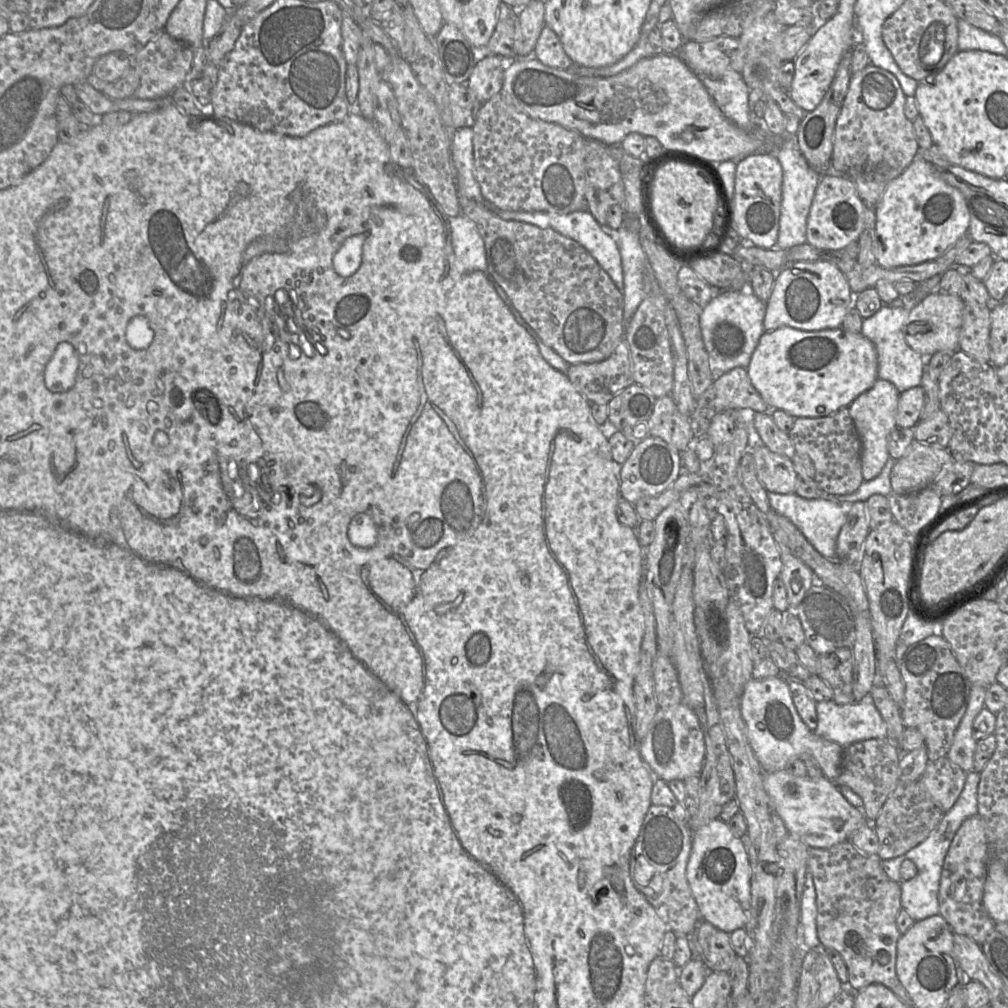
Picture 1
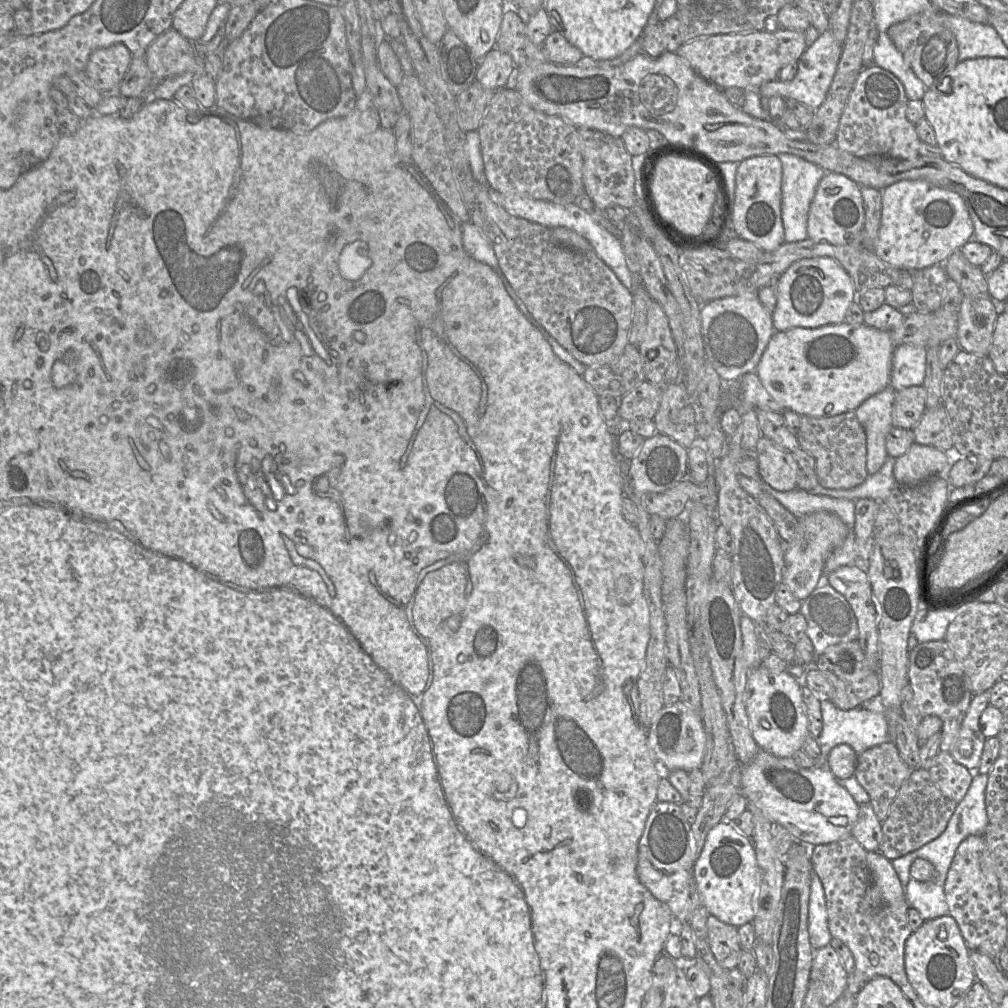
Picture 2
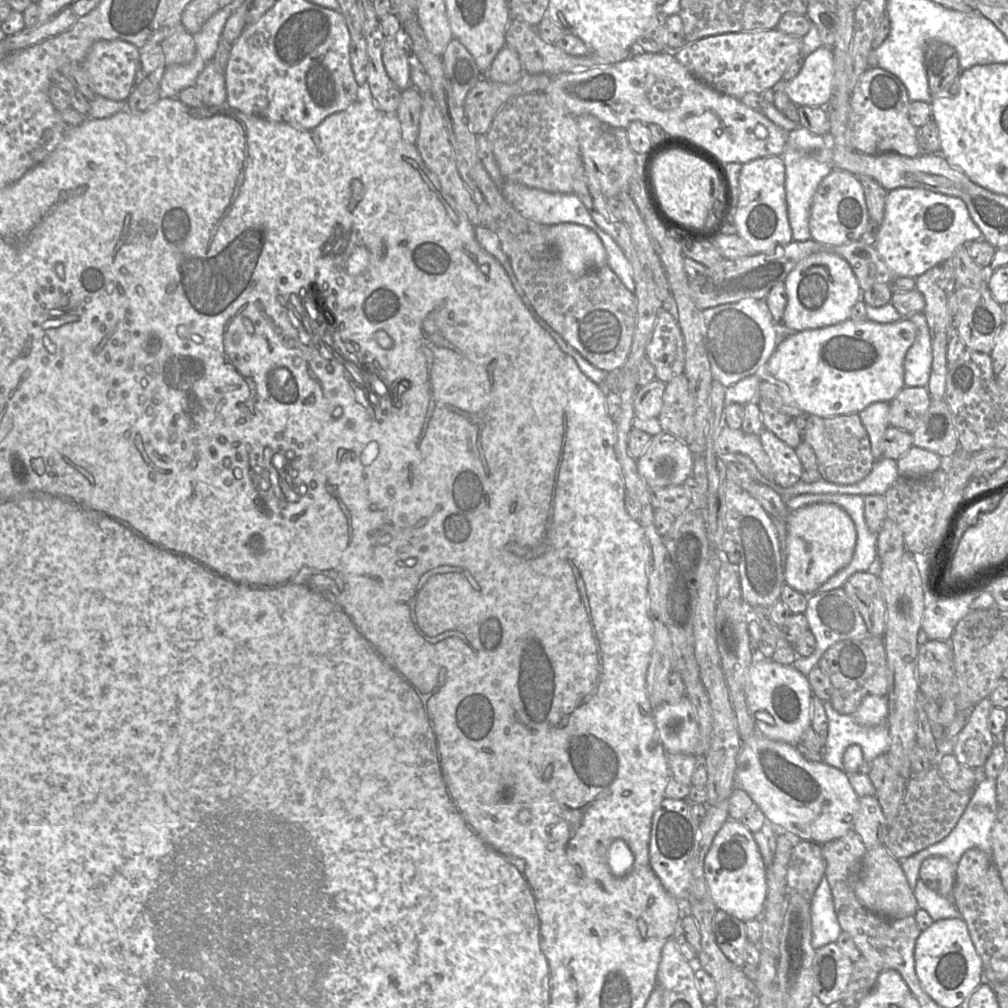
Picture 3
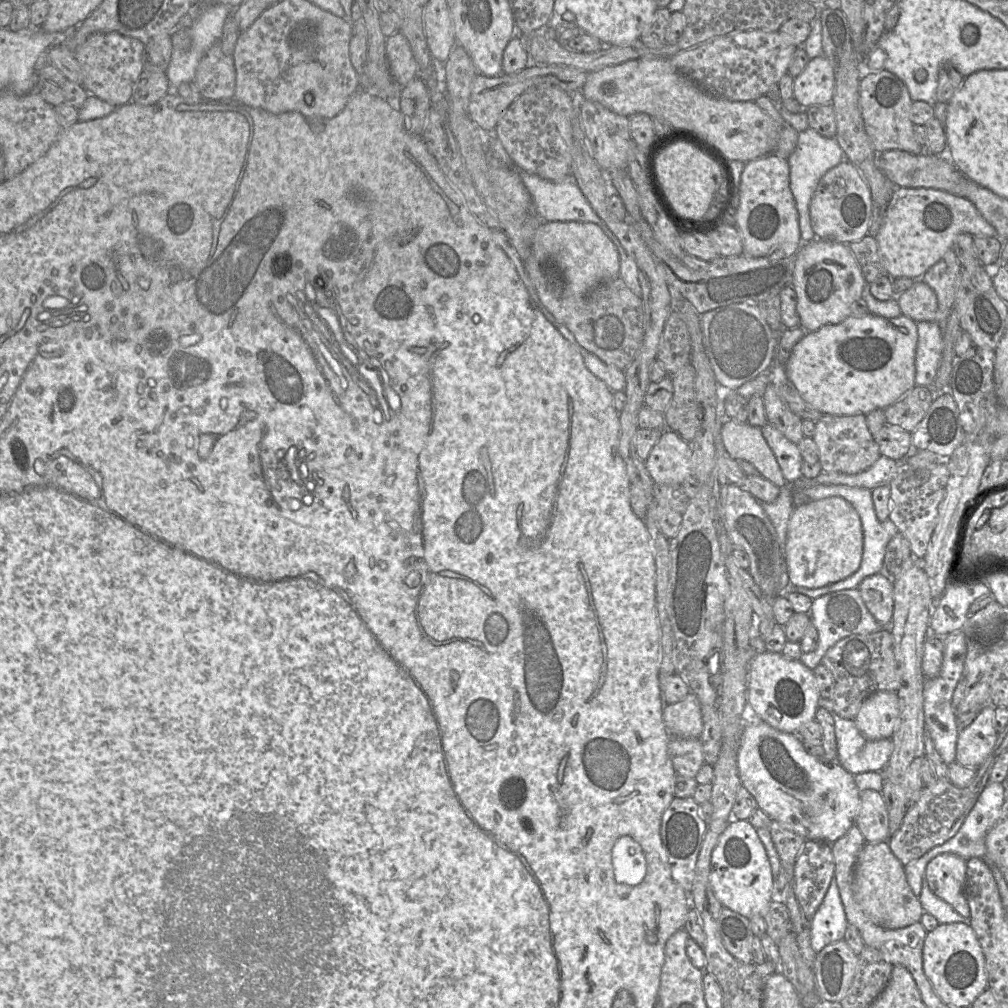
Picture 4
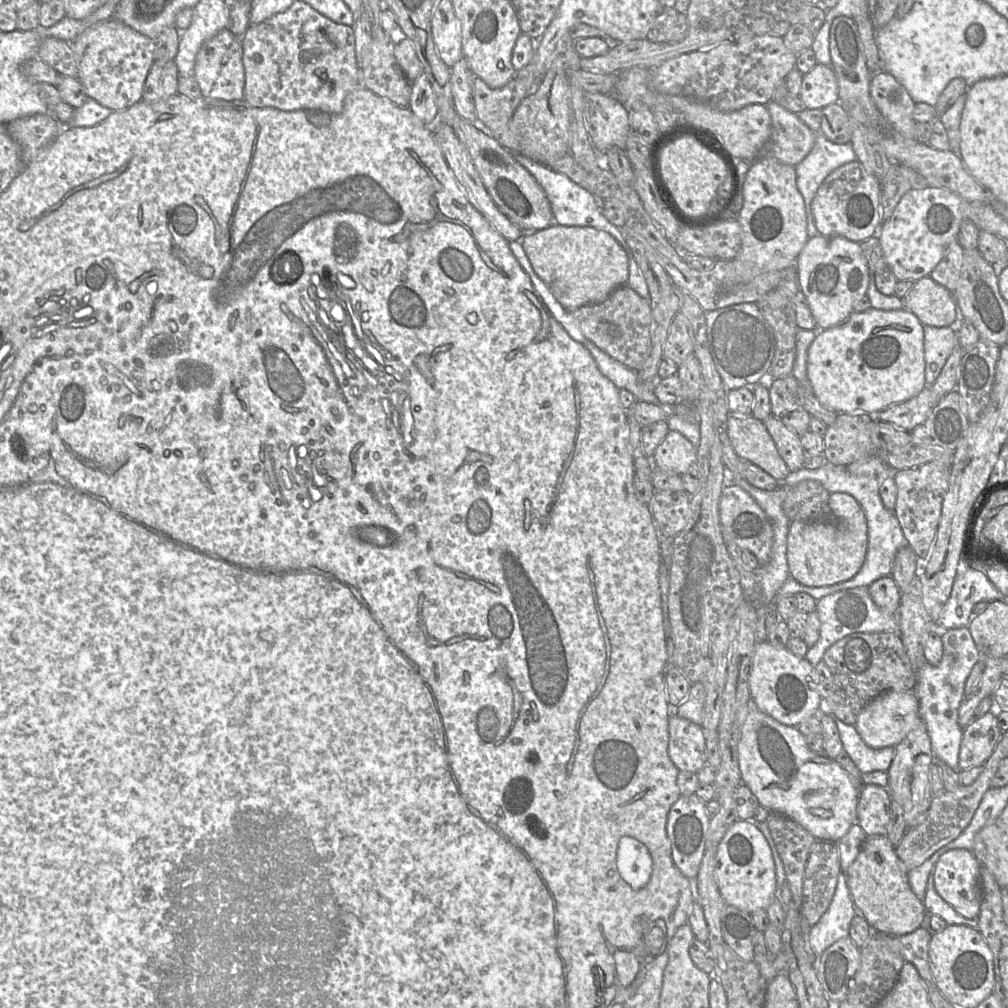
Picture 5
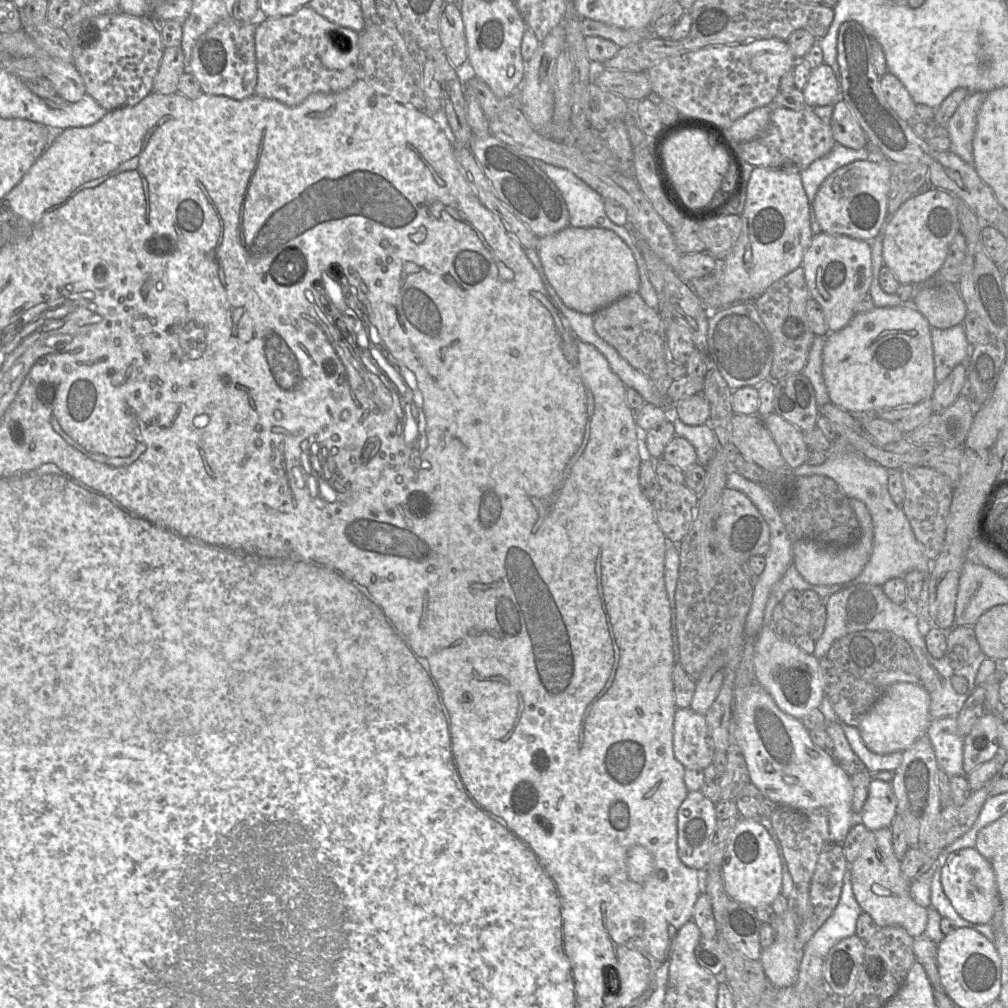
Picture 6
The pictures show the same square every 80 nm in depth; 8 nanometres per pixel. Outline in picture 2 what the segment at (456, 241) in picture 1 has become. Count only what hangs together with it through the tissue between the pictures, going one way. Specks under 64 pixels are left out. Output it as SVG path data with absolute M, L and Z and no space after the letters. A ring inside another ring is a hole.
M471 221L462 223L461 231L463 247L467 254L487 264L502 277L495 252L483 232Z

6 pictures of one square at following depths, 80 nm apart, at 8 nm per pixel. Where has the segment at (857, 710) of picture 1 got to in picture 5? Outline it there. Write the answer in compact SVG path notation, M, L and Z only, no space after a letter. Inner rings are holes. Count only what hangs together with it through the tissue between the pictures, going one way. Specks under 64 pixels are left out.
M831 715L837 725L843 747L862 774L887 772L894 758L893 747L874 749L865 744L856 727Z

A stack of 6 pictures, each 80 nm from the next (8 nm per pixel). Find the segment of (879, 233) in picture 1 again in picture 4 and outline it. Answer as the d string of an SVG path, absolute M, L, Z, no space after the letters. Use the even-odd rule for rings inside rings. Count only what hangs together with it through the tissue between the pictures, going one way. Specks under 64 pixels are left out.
M898 187L892 194L882 225L875 238L879 256L888 275L893 279L910 278L916 281L921 280L925 272L949 249L953 249L955 239L961 233L968 233L973 237L996 237L995 228L984 219L969 200L938 189Z

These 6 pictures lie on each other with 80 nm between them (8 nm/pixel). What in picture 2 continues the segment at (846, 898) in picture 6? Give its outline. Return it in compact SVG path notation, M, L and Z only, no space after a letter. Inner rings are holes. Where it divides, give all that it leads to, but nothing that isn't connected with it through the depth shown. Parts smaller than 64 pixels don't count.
M814 872L811 873L810 879L808 934L811 947L816 951L829 945L833 938L828 928L828 914L822 883Z

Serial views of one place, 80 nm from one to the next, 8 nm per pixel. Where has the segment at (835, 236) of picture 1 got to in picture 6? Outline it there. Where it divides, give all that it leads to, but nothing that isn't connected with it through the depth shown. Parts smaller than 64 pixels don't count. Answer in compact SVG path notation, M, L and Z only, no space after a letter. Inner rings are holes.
M888 159L859 160L830 174L820 185L814 199L815 216L821 232L871 242L887 215L891 168L892 162Z

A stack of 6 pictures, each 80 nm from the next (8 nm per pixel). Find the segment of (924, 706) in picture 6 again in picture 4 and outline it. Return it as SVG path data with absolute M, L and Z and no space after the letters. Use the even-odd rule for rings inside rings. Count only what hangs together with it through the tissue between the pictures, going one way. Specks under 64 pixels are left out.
M880 691L863 702L854 721L859 732L867 740L891 739L898 725L899 715L897 693Z

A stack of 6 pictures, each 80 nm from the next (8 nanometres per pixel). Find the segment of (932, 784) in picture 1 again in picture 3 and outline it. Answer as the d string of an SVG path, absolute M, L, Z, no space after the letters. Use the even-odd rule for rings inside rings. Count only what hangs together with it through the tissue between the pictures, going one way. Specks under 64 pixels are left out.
M953 754L939 757L936 768L946 785L955 792L974 788L977 782L985 777L982 770L973 770L959 763Z

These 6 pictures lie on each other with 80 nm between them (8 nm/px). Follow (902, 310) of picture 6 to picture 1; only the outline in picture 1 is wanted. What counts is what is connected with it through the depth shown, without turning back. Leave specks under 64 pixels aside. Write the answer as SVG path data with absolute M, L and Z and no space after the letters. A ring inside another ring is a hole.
M934 291L920 299L911 309L902 332L907 345L923 357L939 351L955 352L959 348L959 334L963 323L964 302L959 296ZM788 326L765 332L759 339L747 374L770 410L782 410L794 418L830 416L848 406L868 391L878 379L878 361L874 344L861 333L851 333L842 327L819 331L803 331Z

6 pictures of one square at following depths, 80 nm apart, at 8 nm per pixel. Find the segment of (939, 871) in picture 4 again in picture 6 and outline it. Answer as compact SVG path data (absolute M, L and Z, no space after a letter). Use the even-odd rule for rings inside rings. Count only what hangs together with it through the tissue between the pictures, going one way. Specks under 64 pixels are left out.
M963 848L949 854L941 869L940 882L955 911L965 920L989 924L999 916L1001 899L990 863L976 848Z

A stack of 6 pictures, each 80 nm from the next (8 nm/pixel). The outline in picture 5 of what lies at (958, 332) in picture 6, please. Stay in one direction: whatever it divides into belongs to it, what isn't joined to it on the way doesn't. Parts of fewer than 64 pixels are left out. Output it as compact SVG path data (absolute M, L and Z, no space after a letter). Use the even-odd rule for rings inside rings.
M957 325L955 327L923 326L925 382L931 386L939 376L947 359L958 344Z

